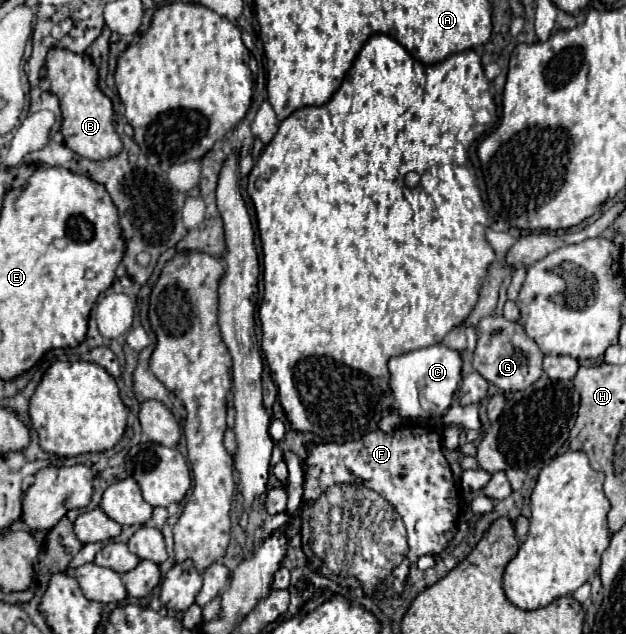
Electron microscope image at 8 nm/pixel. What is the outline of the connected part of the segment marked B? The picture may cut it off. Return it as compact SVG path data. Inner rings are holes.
M52 48L46 58L46 76L50 80L50 92L60 100L62 108L62 136L64 144L88 158L88 160L106 160L116 156L122 150L122 142L114 130L114 112L112 102L98 88L98 70L84 56L68 52L64 48Z

